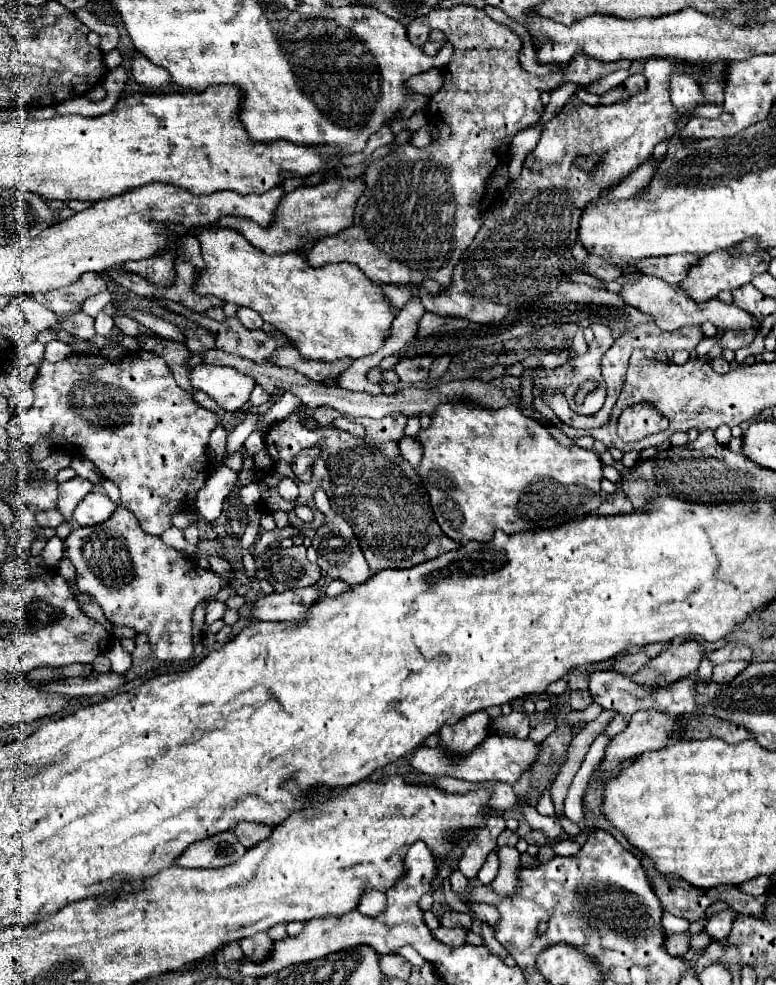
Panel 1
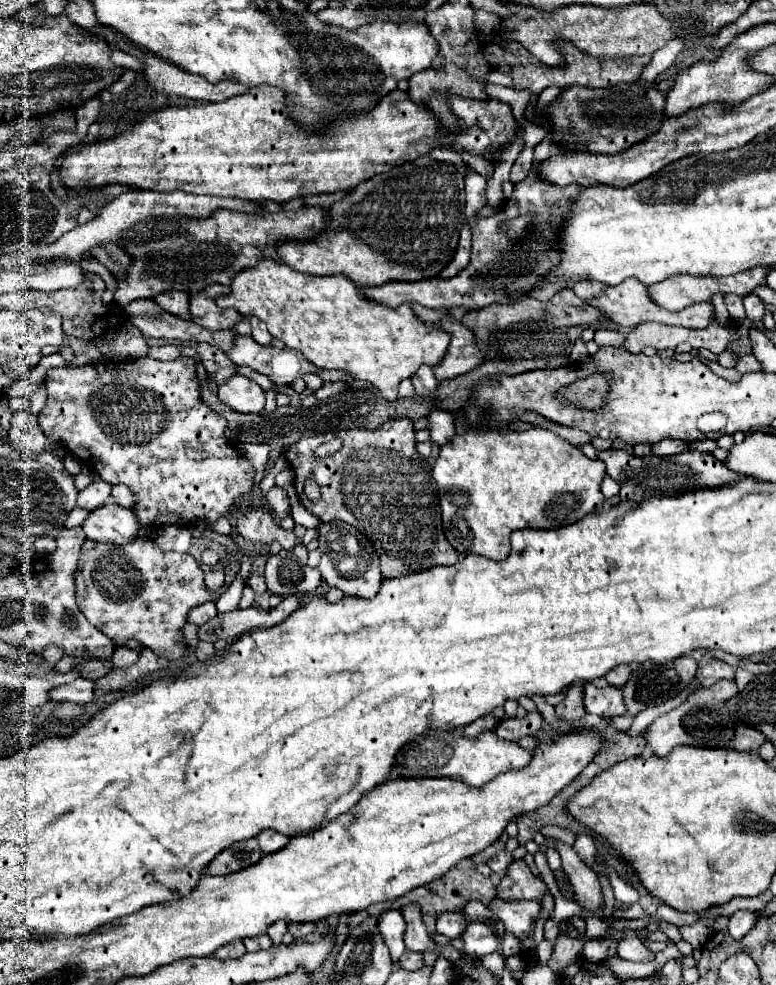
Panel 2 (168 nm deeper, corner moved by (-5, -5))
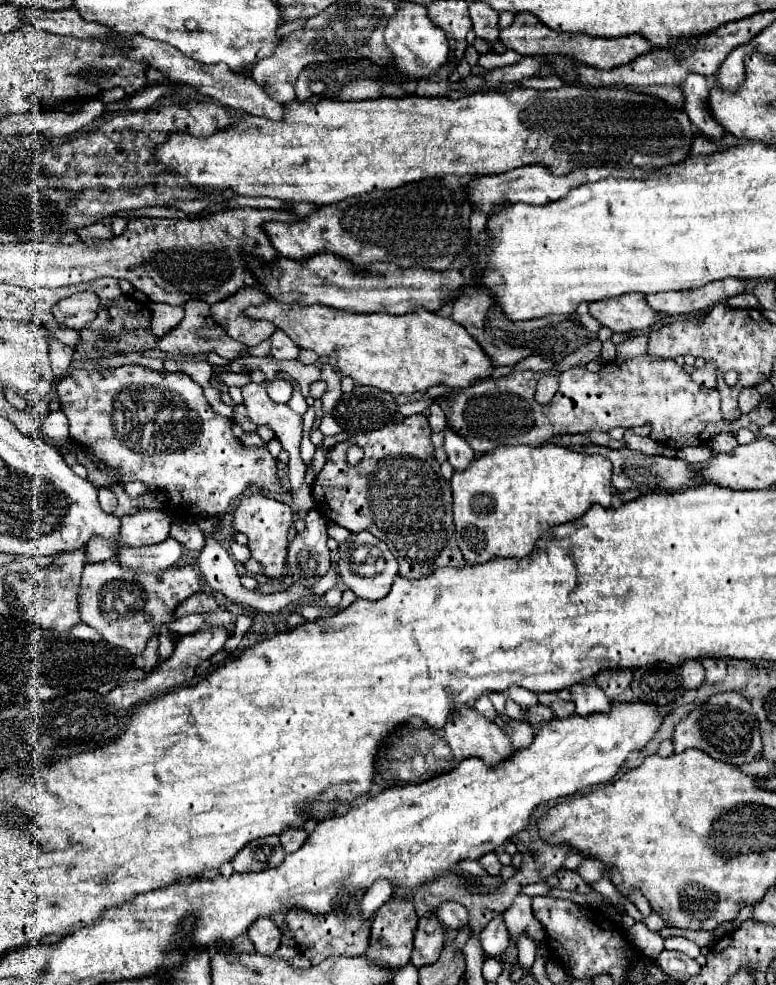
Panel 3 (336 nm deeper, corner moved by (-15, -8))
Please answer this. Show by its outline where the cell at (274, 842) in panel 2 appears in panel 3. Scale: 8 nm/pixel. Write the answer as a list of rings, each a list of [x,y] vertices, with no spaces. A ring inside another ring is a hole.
[[[285,830],[279,838],[281,838],[281,846],[285,852],[297,852],[307,840],[307,836],[309,836],[307,830]]]

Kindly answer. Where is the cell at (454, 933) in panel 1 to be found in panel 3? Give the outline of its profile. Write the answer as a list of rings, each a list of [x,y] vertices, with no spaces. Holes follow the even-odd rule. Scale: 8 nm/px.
[[[493,918],[481,930],[481,948],[487,956],[501,956],[509,946],[509,932],[503,918]]]

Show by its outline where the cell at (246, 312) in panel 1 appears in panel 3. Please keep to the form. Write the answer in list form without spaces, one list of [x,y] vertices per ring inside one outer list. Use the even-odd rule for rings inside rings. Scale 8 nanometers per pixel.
[[[277,330],[275,336],[271,336],[269,340],[271,340],[271,356],[275,356],[277,360],[293,360],[299,356],[299,346],[283,330]]]

